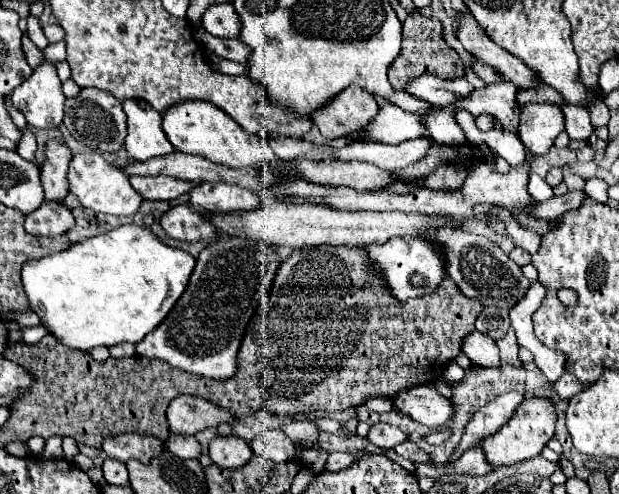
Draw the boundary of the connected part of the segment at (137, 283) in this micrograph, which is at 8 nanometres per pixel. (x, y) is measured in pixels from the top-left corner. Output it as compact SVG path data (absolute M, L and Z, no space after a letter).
M120 225L108 233L72 243L66 251L22 265L22 283L30 309L64 347L90 351L92 347L140 343L156 329L184 293L194 257L158 241L148 229Z

